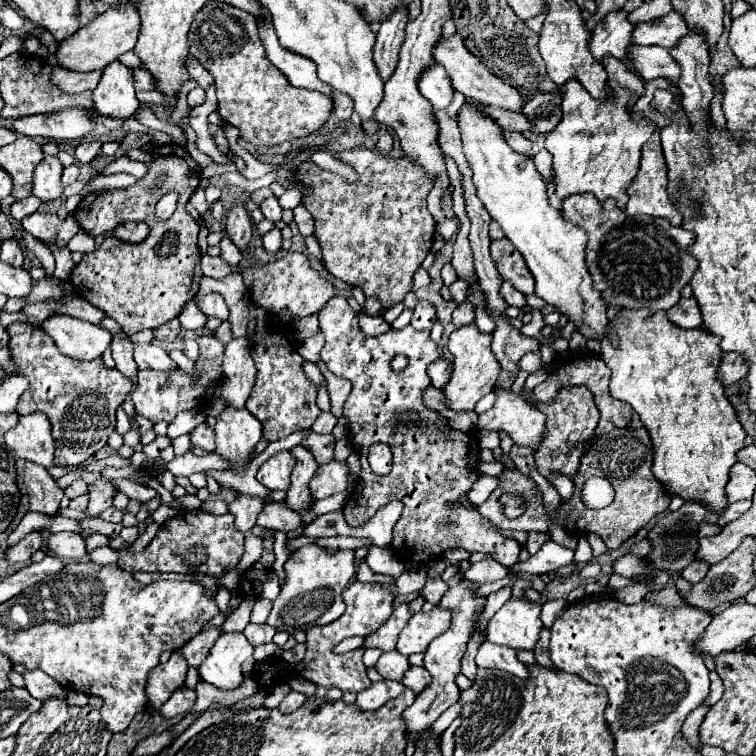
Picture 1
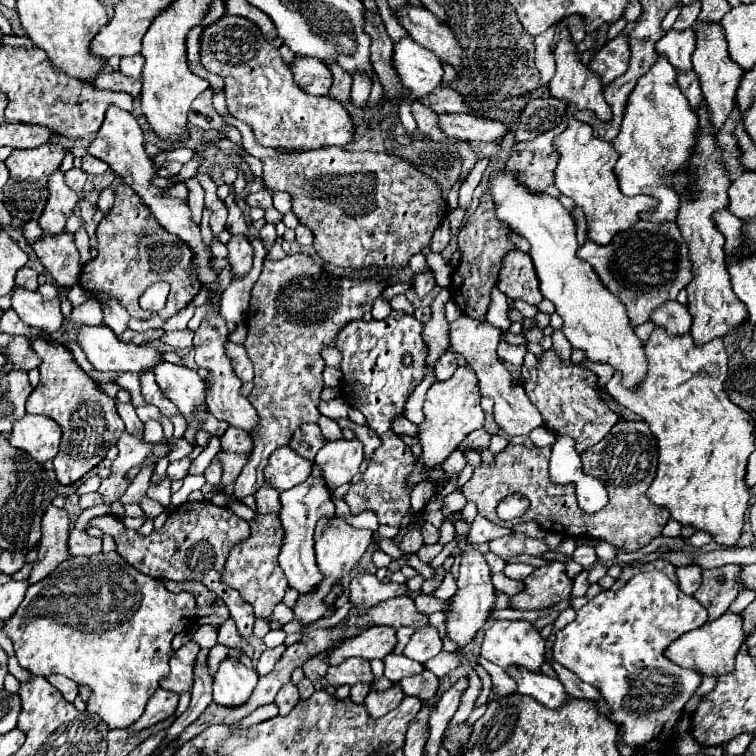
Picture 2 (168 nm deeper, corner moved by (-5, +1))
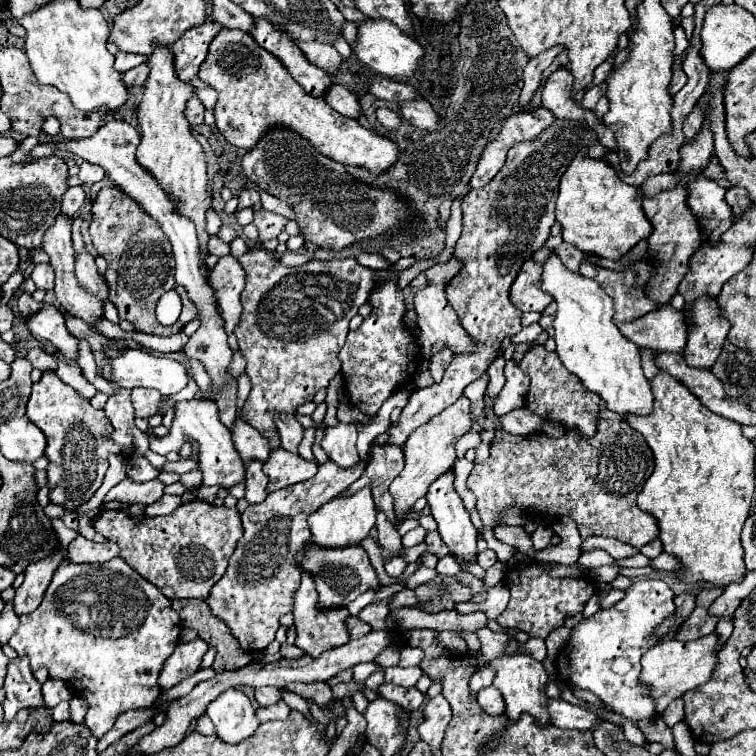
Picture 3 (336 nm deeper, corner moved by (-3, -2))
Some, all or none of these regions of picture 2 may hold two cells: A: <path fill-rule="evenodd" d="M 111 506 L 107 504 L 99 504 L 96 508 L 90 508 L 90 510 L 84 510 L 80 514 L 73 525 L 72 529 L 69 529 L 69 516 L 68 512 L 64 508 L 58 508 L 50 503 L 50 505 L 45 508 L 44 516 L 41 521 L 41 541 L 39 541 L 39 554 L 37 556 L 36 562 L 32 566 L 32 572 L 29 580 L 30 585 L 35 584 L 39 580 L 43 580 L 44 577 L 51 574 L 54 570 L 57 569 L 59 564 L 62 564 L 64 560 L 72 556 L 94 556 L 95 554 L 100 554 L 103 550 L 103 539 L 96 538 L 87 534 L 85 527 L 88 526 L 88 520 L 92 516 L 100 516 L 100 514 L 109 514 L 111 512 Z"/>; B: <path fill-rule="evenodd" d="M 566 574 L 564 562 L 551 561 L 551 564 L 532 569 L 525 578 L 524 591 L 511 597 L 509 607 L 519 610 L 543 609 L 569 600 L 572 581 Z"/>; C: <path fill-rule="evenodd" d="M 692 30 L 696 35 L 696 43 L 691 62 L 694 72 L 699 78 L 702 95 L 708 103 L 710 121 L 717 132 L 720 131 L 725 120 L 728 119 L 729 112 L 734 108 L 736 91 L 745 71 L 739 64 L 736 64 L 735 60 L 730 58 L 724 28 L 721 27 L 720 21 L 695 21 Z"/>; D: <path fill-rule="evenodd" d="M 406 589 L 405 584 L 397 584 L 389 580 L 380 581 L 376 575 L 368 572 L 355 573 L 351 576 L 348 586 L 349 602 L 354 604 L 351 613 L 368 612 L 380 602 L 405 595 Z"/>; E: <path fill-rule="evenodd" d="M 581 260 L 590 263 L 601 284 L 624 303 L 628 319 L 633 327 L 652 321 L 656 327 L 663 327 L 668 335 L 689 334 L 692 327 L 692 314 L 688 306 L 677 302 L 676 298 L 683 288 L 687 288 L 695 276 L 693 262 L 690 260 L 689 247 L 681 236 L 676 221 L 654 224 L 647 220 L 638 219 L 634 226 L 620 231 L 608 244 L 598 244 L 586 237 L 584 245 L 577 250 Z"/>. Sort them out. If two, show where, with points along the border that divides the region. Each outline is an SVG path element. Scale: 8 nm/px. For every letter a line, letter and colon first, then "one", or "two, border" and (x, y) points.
A: two, border (69, 529), (66, 543), (70, 556)
B: one
C: one
D: one
E: two, border (675, 300), (669, 300), (656, 307), (651, 312), (650, 320)

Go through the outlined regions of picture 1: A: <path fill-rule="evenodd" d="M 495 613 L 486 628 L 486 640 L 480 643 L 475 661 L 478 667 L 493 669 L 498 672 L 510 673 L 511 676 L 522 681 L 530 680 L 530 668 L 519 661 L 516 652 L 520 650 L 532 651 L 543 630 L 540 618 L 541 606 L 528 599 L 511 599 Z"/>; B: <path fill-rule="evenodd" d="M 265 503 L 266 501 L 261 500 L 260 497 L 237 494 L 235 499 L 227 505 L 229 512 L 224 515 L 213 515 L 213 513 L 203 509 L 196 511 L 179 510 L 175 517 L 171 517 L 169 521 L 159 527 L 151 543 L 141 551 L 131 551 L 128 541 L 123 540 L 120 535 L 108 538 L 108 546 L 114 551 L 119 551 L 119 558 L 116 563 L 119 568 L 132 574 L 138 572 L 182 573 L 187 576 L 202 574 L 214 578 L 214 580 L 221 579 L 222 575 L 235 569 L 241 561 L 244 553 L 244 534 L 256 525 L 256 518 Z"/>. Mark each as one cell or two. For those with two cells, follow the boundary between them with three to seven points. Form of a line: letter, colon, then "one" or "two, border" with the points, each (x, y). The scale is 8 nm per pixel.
A: two, border (486, 640), (495, 644), (504, 644), (516, 651)
B: two, border (229, 511), (233, 517), (233, 523), (244, 533)

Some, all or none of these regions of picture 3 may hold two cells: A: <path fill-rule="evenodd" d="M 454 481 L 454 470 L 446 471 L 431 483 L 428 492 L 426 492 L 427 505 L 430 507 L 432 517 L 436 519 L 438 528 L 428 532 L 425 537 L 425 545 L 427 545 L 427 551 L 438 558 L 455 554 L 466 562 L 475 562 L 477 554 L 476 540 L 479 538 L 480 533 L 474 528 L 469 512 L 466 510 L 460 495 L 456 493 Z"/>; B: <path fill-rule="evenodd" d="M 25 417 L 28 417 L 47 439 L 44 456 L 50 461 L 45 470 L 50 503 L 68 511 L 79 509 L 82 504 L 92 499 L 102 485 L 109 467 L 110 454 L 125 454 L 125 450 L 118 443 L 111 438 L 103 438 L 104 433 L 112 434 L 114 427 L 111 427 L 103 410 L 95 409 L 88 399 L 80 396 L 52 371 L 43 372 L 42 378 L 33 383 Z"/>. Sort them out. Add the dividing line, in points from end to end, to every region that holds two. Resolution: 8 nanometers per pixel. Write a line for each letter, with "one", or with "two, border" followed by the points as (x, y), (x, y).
A: two, border (437, 529), (439, 537), (451, 553)
B: one

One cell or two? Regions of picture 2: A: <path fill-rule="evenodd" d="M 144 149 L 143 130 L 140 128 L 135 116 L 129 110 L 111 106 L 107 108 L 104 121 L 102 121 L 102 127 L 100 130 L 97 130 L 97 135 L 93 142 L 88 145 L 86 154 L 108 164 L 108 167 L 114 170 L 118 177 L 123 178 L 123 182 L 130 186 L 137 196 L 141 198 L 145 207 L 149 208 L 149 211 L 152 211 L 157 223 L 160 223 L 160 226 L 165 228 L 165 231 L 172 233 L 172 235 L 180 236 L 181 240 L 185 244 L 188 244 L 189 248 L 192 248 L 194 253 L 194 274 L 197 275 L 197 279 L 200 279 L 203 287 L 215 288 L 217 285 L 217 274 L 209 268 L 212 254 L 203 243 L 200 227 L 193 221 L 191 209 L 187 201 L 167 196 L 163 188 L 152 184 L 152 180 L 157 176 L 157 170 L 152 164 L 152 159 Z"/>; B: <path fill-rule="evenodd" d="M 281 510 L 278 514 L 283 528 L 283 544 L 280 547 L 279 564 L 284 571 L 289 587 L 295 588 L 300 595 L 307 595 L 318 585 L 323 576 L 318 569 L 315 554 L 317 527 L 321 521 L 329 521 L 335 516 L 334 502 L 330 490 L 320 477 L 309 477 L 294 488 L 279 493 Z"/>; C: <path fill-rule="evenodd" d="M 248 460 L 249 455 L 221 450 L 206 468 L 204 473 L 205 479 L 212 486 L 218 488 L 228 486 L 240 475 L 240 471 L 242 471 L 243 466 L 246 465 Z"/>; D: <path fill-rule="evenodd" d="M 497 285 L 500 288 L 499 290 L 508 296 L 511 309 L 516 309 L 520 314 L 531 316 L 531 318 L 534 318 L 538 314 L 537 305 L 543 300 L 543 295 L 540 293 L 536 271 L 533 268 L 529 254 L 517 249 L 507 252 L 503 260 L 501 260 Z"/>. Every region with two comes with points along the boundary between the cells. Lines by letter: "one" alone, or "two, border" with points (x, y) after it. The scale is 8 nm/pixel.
A: one
B: one
C: two, border (216, 457), (221, 466), (220, 482), (222, 486)
D: two, border (509, 301), (519, 298), (536, 305)

